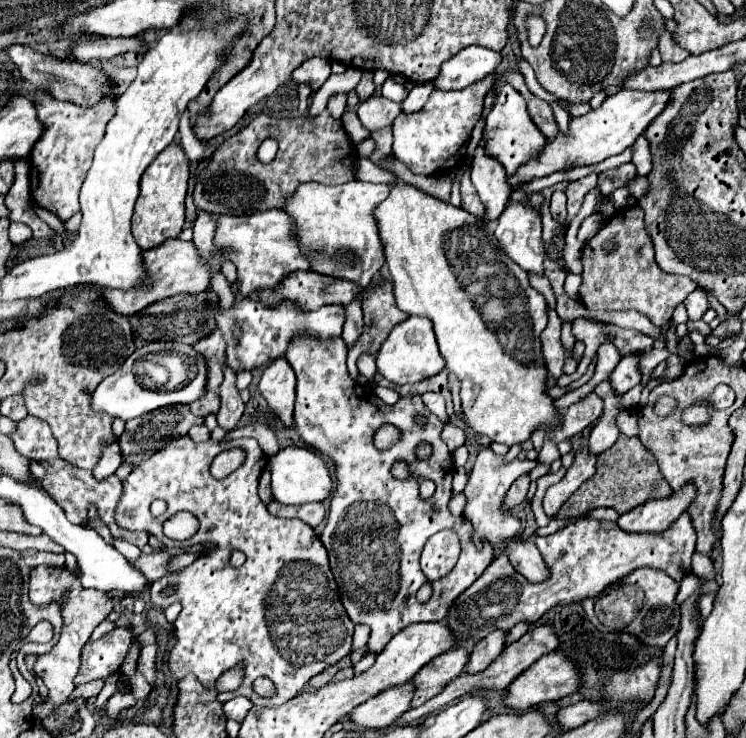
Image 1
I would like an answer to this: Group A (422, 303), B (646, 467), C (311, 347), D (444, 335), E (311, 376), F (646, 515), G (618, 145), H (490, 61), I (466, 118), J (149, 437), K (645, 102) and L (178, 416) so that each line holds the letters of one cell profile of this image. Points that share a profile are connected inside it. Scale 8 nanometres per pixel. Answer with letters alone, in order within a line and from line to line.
A D
B
C E
F
G K
H
I
J L

